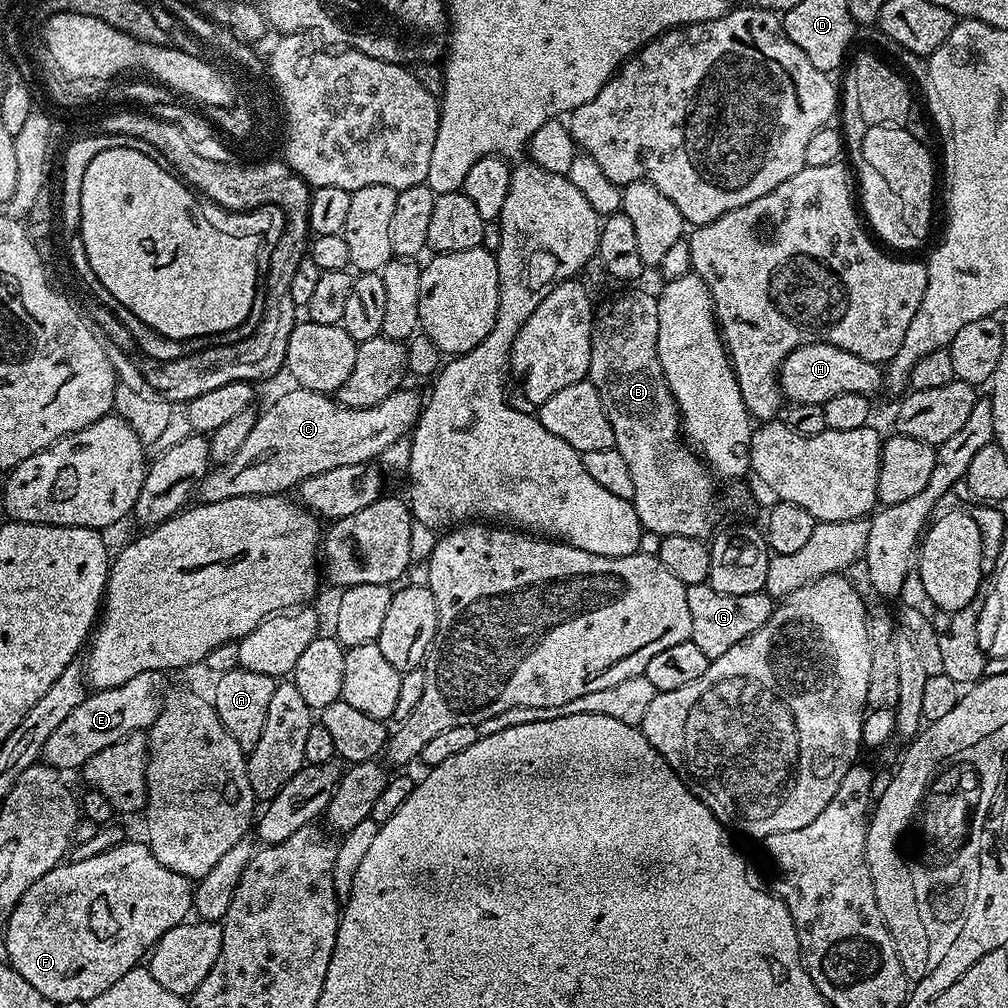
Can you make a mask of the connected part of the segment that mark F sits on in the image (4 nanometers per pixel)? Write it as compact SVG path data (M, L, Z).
M144 842L115 844L113 848L102 854L94 854L94 858L69 859L67 862L57 864L46 874L42 874L42 878L38 878L38 882L34 882L34 886L30 886L30 890L26 890L26 894L22 894L22 898L14 906L7 924L2 928L2 932L4 932L2 942L8 951L7 963L11 964L14 970L18 970L18 974L22 974L22 978L26 978L26 982L30 982L30 986L34 986L34 990L38 990L38 994L50 998L58 1006L76 1004L79 1000L81 1002L93 1000L98 998L98 994L110 990L110 986L114 986L114 982L118 982L118 978L122 978L122 974L137 967L149 955L151 948L156 945L160 936L166 934L166 930L170 930L176 924L185 923L189 919L190 913L193 911L193 895L194 888L188 877L174 874L174 870L166 870L166 866L162 866L162 862L158 862L158 858L154 858L154 854Z

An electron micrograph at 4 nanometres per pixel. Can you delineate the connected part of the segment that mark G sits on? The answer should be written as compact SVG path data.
M705 582L687 585L686 606L690 606L691 640L711 662L722 658L722 654L726 654L730 646L738 646L742 638L750 638L754 630L762 630L762 626L766 626L770 618L774 600L765 591L754 594L718 594L718 590Z

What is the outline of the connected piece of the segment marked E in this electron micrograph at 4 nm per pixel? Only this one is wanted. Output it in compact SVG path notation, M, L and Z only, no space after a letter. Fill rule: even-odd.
M147 672L138 674L138 678L130 678L130 682L122 682L122 686L117 688L93 691L82 702L82 706L77 706L57 726L54 734L46 738L46 746L42 753L43 763L57 770L65 770L64 768L80 770L94 754L98 754L98 750L114 746L114 742L125 740L131 732L151 728L166 699L164 680L165 677L159 672Z

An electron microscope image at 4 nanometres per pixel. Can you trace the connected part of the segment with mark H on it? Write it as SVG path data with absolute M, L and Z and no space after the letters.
M807 344L791 352L782 362L778 388L783 399L792 404L825 404L830 398L838 398L838 394L871 397L872 392L881 391L883 382L881 365L858 358L858 354L850 354L838 346Z

